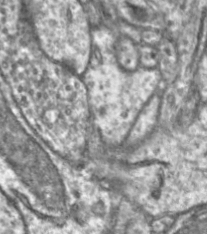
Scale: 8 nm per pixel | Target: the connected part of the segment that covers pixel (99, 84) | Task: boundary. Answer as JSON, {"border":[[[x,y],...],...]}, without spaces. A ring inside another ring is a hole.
{"border":[[[118,19],[112,25],[100,24],[97,27],[91,27],[90,35],[90,61],[81,80],[87,89],[91,120],[106,148],[121,147],[145,104],[152,95],[160,92],[163,85],[162,75],[158,67],[139,66],[134,71],[126,71],[117,61],[115,44],[118,38],[124,35],[139,45],[143,43],[140,28]]]}

